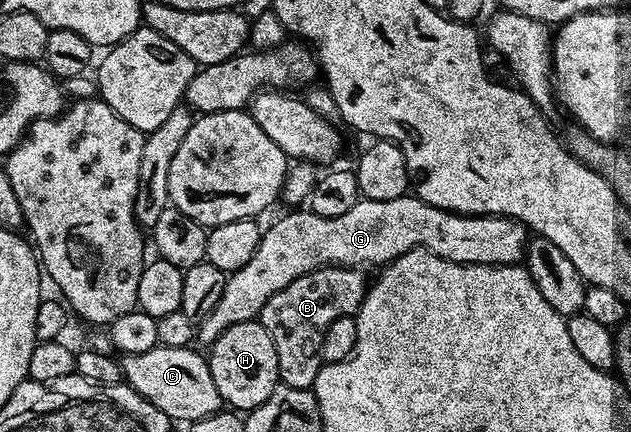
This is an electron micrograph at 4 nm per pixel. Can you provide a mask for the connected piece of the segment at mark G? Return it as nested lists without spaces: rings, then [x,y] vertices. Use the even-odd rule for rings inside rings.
[[[413,194],[388,198],[388,202],[359,198],[352,210],[336,218],[320,218],[320,214],[309,210],[290,210],[287,216],[280,217],[270,229],[267,227],[263,231],[262,240],[256,246],[256,254],[248,258],[247,264],[227,275],[220,302],[216,302],[216,306],[212,306],[210,313],[197,325],[196,340],[199,345],[209,346],[216,342],[216,338],[220,338],[220,334],[224,334],[224,330],[228,330],[228,326],[236,326],[236,322],[258,320],[264,302],[268,302],[272,294],[284,290],[288,282],[296,282],[296,278],[317,268],[341,266],[362,270],[365,264],[385,266],[413,248],[423,248],[457,264],[518,264],[525,257],[527,243],[528,230],[518,220],[507,216],[465,216],[459,212],[445,212],[436,206],[428,206],[428,202]]]

